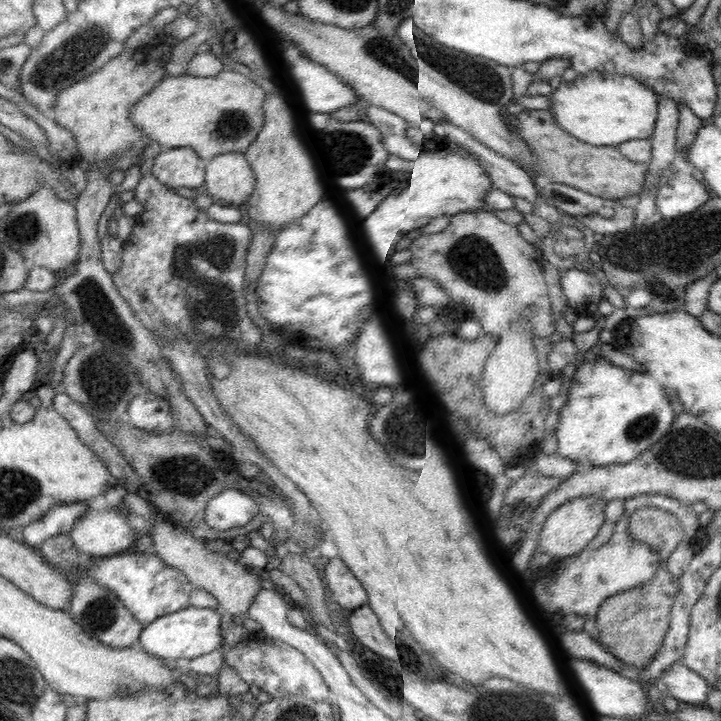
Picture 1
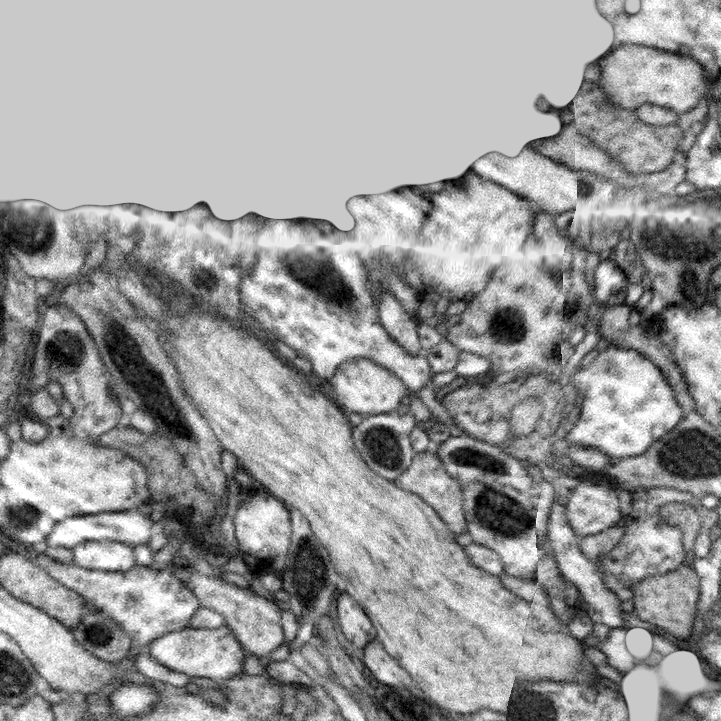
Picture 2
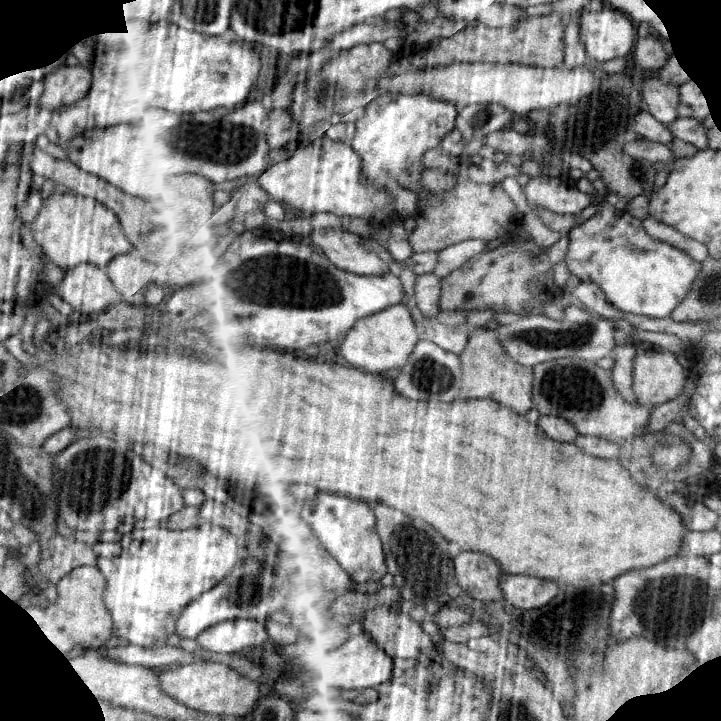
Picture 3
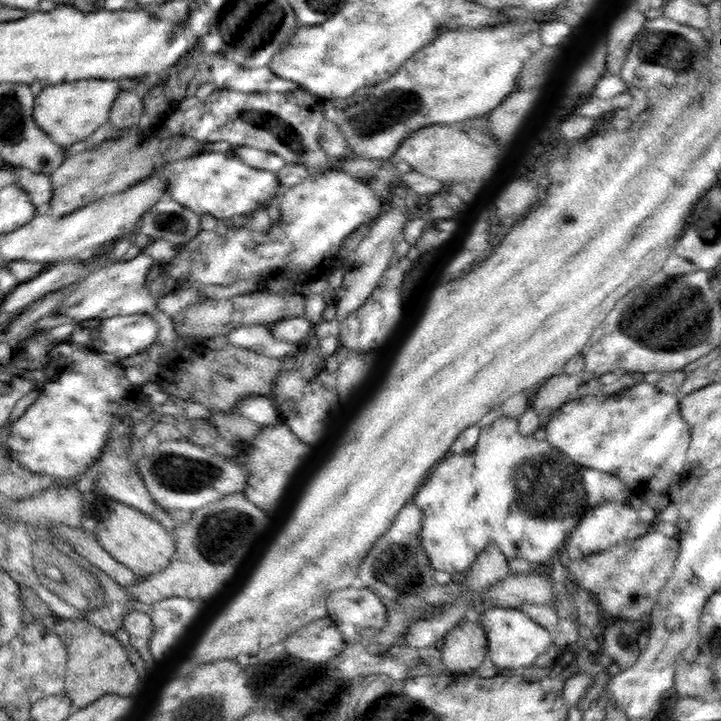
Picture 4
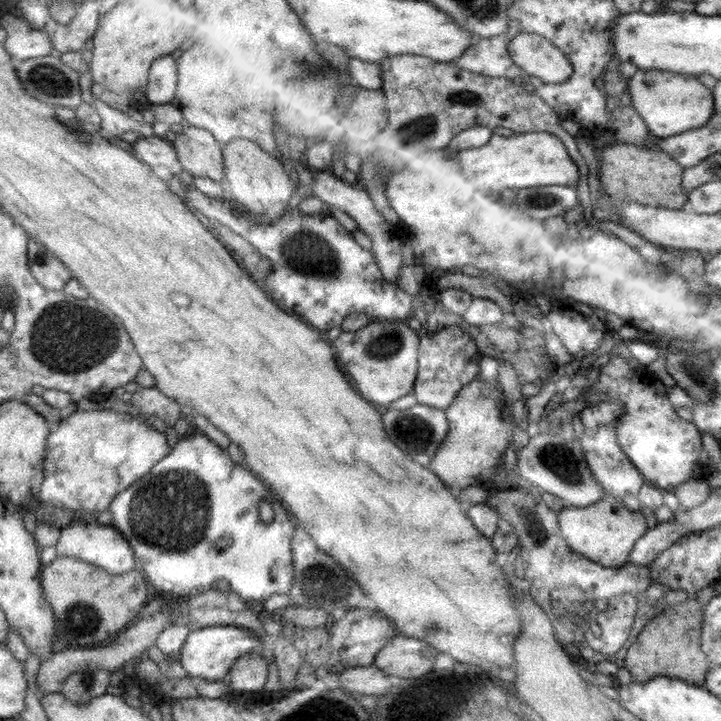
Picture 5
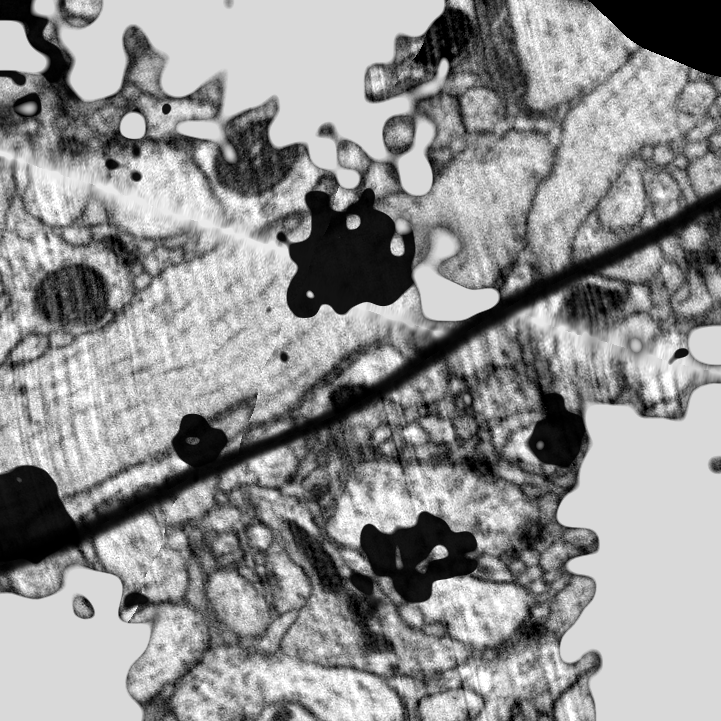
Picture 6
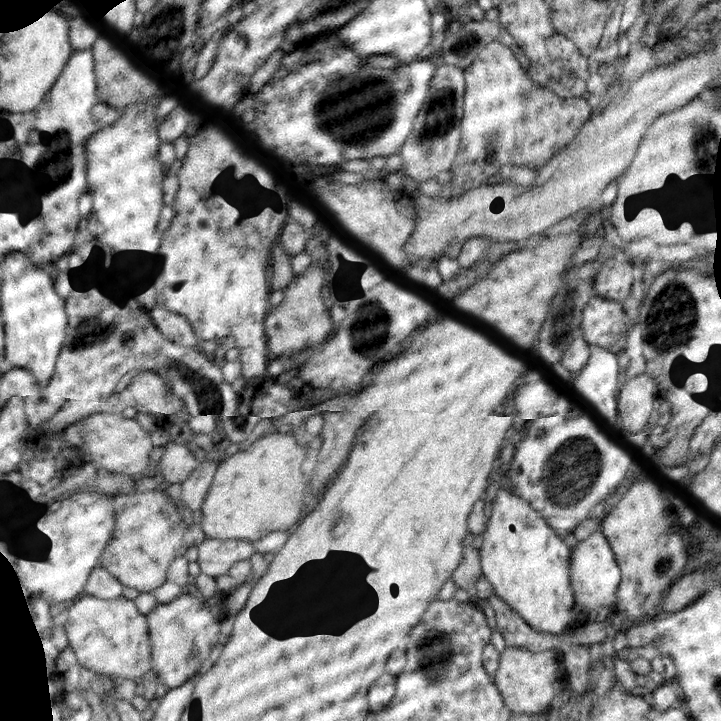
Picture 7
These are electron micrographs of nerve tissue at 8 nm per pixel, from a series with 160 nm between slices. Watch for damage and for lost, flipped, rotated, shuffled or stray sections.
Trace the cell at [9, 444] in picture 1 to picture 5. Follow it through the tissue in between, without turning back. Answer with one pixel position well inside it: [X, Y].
[89, 458]

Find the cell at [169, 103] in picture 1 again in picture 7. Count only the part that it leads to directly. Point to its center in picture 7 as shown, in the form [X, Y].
[149, 534]

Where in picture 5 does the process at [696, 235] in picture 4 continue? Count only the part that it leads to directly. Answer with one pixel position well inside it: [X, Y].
[50, 271]

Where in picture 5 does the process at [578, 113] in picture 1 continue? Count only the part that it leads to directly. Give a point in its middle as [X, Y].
[668, 103]

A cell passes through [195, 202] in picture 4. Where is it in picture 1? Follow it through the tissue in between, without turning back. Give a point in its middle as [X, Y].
[439, 182]

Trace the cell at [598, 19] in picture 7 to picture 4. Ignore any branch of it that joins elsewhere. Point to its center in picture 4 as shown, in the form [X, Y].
[97, 664]

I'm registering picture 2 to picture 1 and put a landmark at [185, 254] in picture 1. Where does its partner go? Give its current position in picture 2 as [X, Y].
[188, 249]

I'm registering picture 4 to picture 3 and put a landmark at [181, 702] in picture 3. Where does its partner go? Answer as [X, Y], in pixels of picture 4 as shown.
[684, 567]

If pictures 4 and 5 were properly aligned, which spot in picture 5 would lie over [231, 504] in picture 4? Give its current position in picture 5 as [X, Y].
[514, 479]

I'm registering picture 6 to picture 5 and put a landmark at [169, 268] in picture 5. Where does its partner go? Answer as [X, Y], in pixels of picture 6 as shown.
[127, 398]

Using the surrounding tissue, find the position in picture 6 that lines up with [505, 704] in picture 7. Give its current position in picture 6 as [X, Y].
[34, 213]

